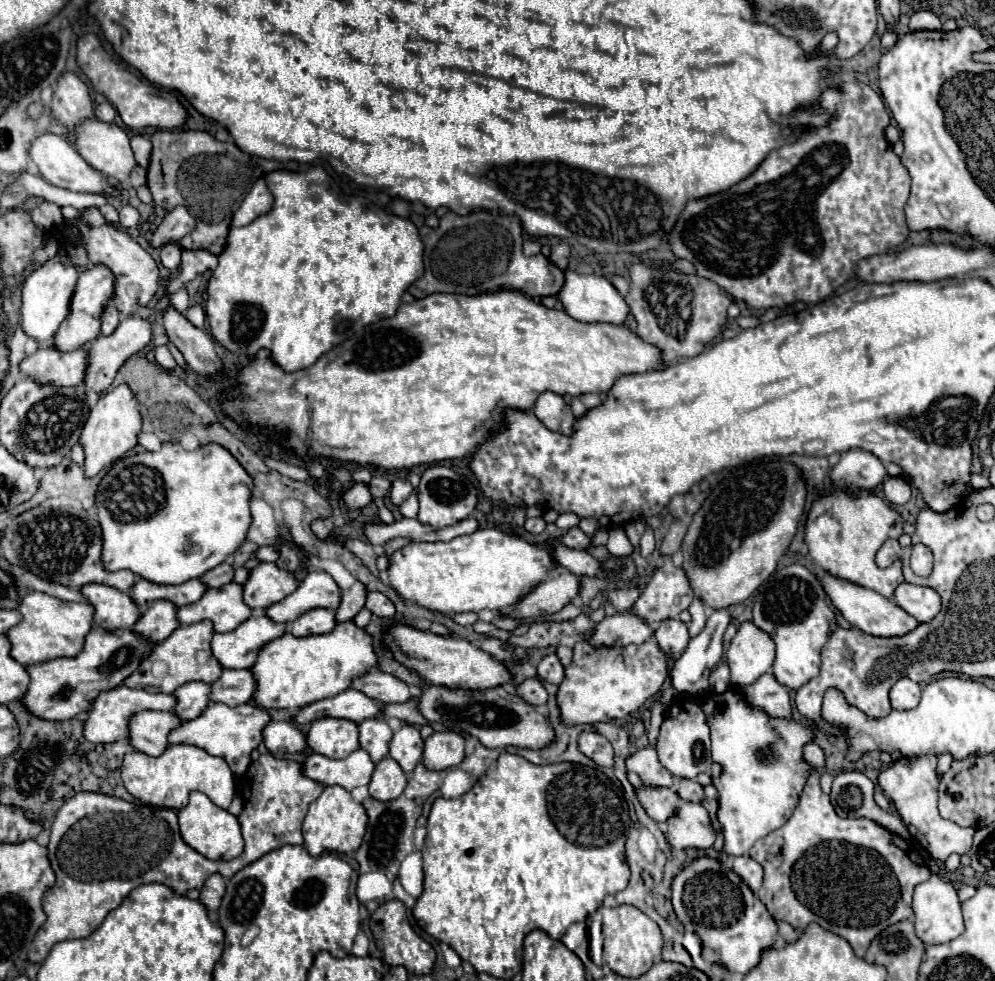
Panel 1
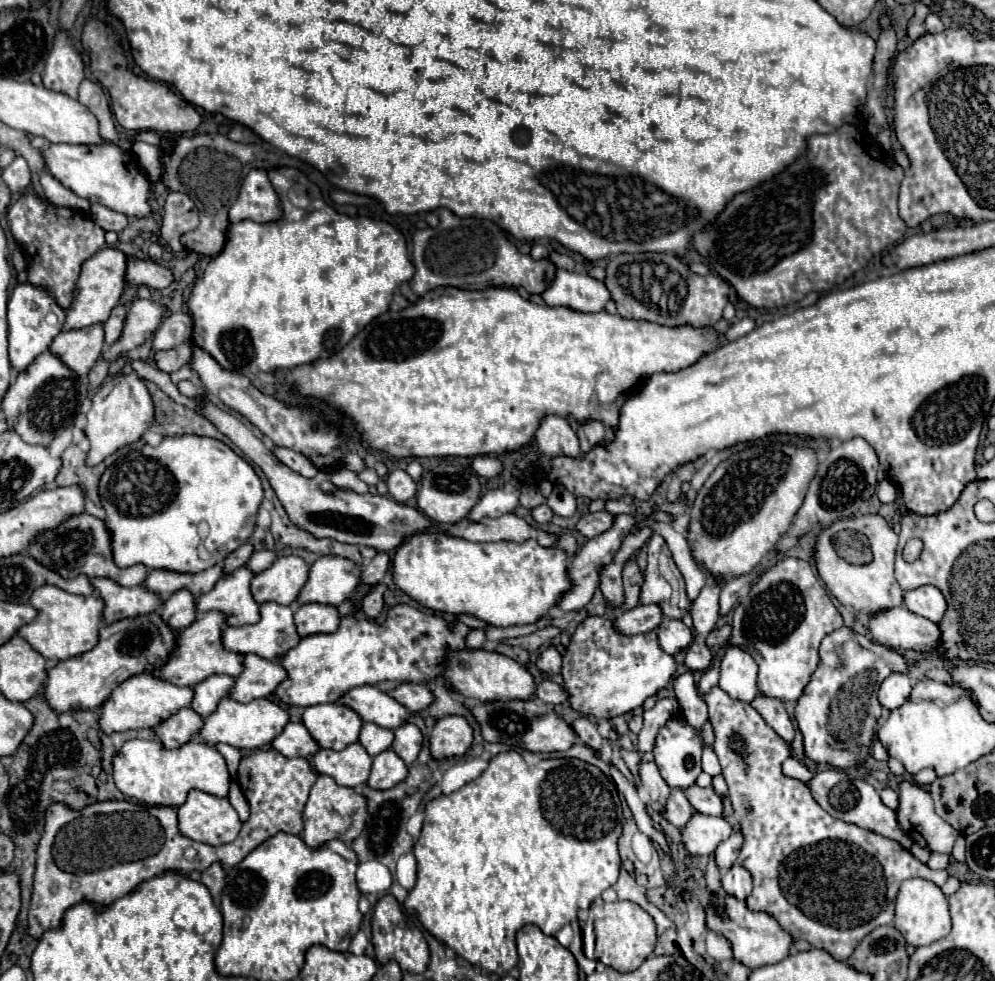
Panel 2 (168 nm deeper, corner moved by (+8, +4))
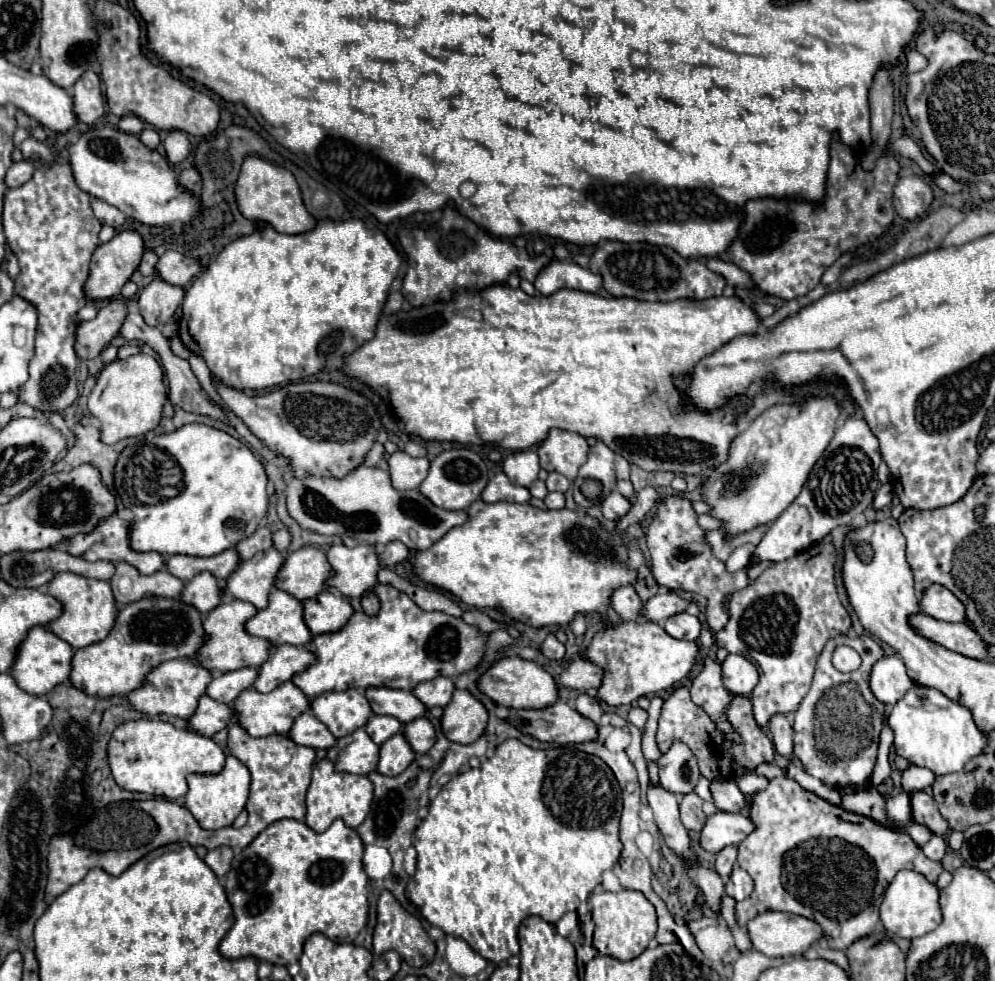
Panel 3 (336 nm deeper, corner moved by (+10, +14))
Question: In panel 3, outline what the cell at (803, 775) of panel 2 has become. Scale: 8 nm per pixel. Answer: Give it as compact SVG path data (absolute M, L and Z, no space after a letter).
M682 686L682 688L674 690L670 694L670 698L664 700L664 704L662 704L662 714L660 714L658 732L656 732L656 744L658 744L660 752L666 752L672 746L672 742L676 742L676 740L684 742L696 756L702 776L708 778L710 782L720 780L720 778L732 778L730 774L734 774L734 778L740 778L748 772L754 772L758 764L774 760L774 744L756 726L756 720L752 716L750 698L734 696L730 706L726 706L726 720L732 724L734 732L740 736L740 742L736 742L736 740L730 742L722 734L722 730L718 730L716 722L712 722L712 718L700 706L696 706L692 702L690 690L686 686Z

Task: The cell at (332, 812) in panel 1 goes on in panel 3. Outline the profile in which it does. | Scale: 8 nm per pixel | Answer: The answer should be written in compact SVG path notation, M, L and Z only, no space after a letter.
M322 758L314 766L312 784L306 796L306 808L308 808L306 824L316 832L324 832L336 818L342 818L346 826L358 828L370 810L372 796L374 796L374 786L366 776L336 772L334 764L328 758Z

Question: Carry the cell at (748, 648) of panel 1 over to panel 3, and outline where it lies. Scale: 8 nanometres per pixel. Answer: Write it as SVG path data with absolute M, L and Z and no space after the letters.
M730 654L722 662L722 682L724 682L726 690L730 690L732 694L748 696L754 690L754 686L758 684L758 670L744 656Z

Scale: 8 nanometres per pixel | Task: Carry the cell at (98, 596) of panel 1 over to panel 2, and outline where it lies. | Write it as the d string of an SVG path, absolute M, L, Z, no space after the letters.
M92 578L92 586L96 594L104 600L102 622L112 624L124 618L136 618L152 614L160 608L160 596L148 592L142 586L124 588L110 578Z

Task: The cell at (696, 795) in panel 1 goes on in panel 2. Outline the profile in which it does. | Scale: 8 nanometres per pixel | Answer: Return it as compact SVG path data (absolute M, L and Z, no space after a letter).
M692 784L692 788L686 788L684 794L698 812L710 816L722 816L722 800L712 788L700 788L698 784Z

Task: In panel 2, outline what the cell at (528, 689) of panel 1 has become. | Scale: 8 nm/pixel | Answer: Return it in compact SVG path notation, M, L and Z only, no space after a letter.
M544 680L544 682L540 682L538 686L536 686L536 696L542 700L542 702L548 702L548 704L562 704L568 696L566 696L566 692L558 686L558 684L554 684L554 682L550 682L550 680Z

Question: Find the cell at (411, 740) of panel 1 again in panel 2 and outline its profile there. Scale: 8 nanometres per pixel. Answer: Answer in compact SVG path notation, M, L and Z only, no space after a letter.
M402 724L400 728L394 730L392 750L404 760L406 766L410 766L416 760L420 748L422 748L422 742L424 742L422 732L414 724Z

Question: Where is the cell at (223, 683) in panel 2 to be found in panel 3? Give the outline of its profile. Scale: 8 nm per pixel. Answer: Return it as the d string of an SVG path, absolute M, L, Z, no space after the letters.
M240 668L240 670L234 670L234 672L226 672L226 674L220 674L216 676L206 694L218 702L234 702L238 698L238 694L246 688L250 688L250 682L254 682L254 678L258 676L258 670L256 668Z

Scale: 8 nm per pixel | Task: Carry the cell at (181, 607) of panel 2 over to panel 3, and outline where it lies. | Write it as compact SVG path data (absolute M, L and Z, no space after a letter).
M200 572L190 582L186 582L182 592L182 602L196 606L204 616L214 610L222 602L224 588L220 580L214 578L210 572Z

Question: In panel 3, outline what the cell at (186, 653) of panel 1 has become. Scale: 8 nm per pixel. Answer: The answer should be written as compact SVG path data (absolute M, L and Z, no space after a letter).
M224 600L218 608L214 608L206 618L204 618L204 630L210 636L208 642L200 648L196 654L198 662L208 668L210 672L230 672L238 668L258 668L262 662L266 662L266 650L270 650L272 642L266 638L250 636L244 628L246 620L250 620L258 612L256 606L244 600Z

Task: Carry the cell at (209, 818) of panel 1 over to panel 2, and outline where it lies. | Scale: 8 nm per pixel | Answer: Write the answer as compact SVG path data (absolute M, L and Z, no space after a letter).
M190 790L186 802L178 808L178 828L184 836L188 836L190 840L202 842L202 844L210 844L210 846L222 846L228 844L232 840L236 840L238 832L240 832L240 818L236 814L236 810L230 806L228 798L216 798L212 794L200 792L200 790Z

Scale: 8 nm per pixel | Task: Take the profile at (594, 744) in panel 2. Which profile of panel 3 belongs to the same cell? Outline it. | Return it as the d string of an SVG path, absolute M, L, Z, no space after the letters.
M580 694L580 696L576 698L576 702L574 702L574 708L576 708L582 716L586 716L586 718L590 718L592 722L600 724L602 706L600 706L598 698L592 698L592 696L588 696L588 694Z

